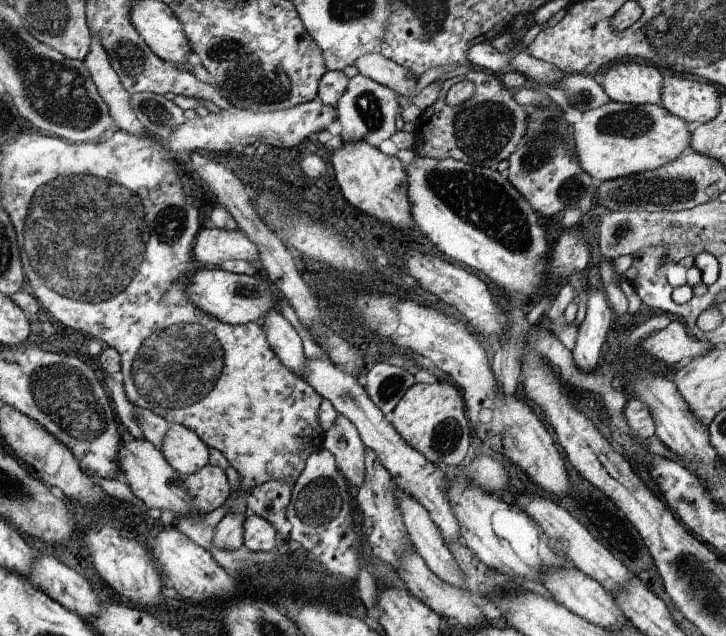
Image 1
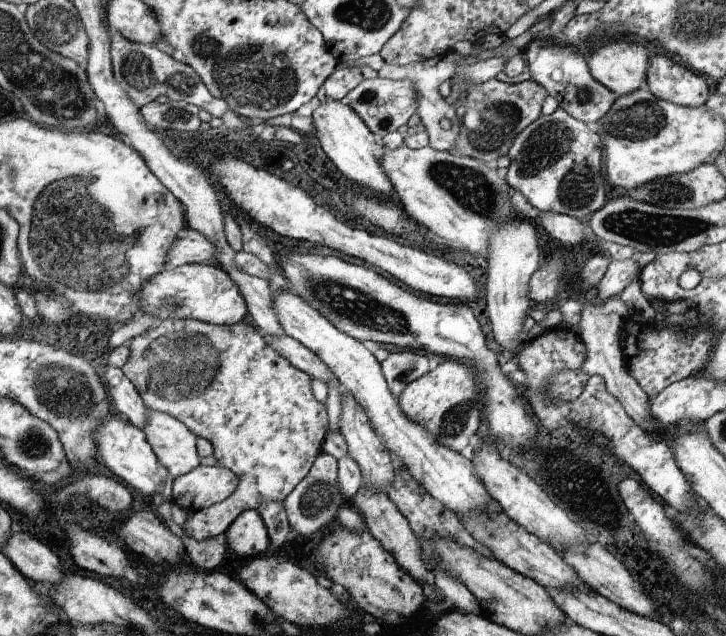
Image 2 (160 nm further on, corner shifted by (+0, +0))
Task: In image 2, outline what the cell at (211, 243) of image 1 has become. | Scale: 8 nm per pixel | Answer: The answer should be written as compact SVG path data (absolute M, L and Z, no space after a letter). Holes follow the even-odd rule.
M186 227L180 232L169 256L167 266L182 266L215 260L215 244L212 244L201 232Z

